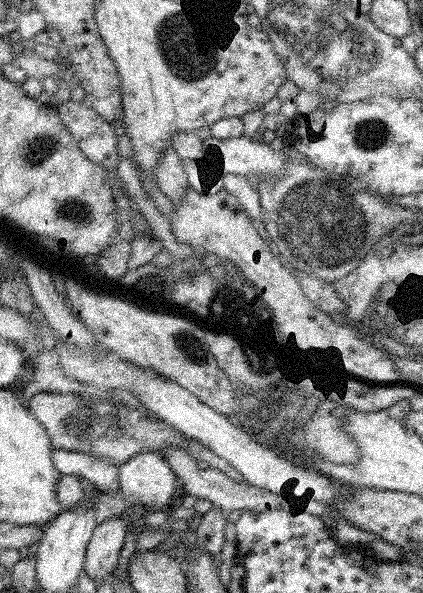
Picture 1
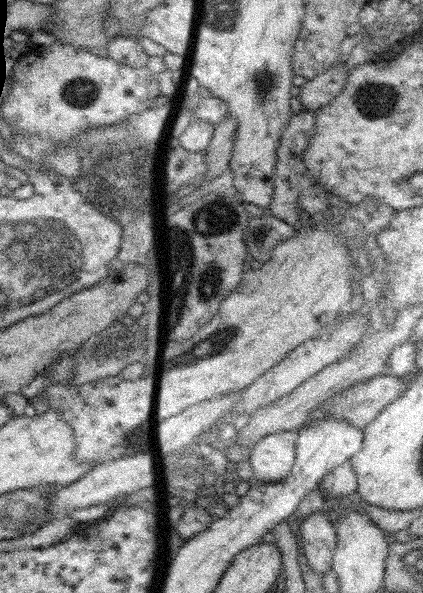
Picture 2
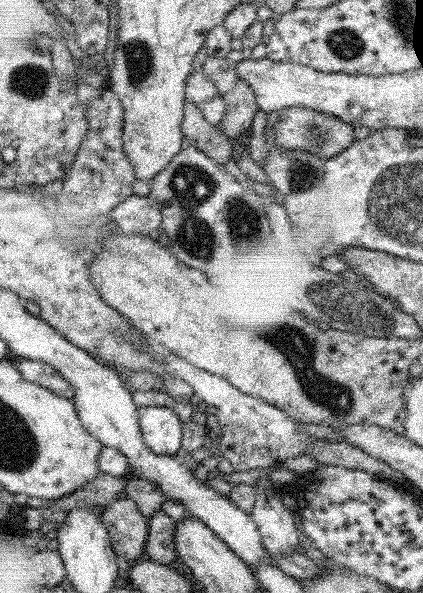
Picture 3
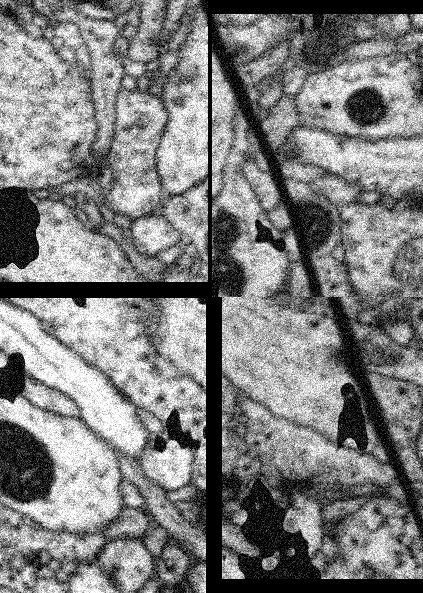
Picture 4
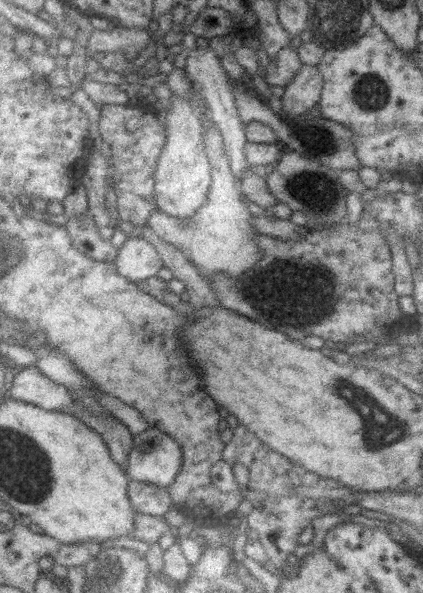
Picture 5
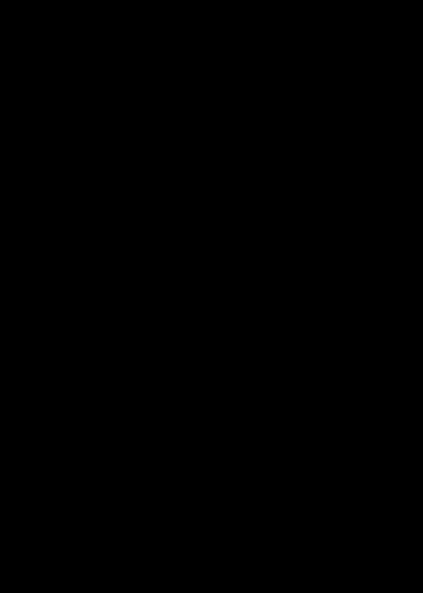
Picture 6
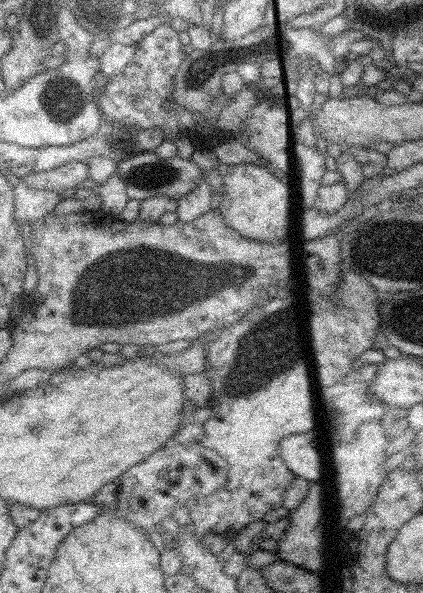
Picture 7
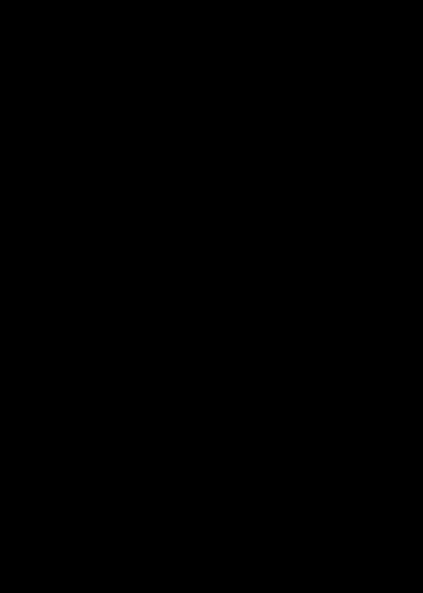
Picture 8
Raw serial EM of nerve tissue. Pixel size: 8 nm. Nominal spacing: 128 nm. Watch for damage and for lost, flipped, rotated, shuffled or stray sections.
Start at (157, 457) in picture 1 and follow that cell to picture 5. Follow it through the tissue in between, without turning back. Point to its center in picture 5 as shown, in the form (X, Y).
(155, 460)

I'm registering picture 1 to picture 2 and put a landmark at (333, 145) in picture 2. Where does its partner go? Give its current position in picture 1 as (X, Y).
(75, 202)

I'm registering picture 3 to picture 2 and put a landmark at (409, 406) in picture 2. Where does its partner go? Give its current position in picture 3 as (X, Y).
(28, 387)

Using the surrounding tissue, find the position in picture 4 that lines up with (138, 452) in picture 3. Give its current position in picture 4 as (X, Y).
(151, 480)

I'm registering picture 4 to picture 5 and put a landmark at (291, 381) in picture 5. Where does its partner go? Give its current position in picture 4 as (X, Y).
(314, 361)

